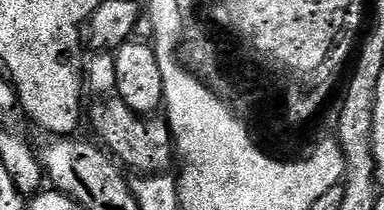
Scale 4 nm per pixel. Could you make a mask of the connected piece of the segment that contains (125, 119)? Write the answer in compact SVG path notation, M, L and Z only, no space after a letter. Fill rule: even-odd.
M101 98L97 102L98 104L93 108L93 128L98 136L96 139L126 169L134 168L132 171L137 174L161 174L168 169L165 167L169 163L174 163L173 136L169 133L169 125L164 119L146 118L142 113L134 112L131 106L116 98Z

